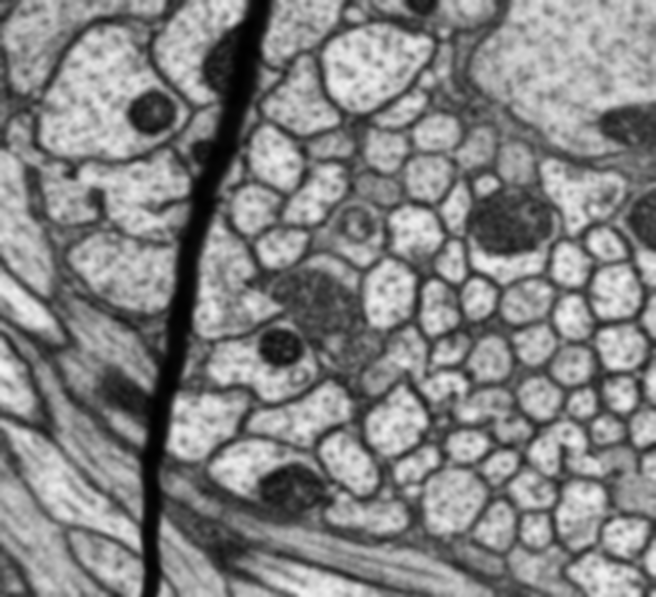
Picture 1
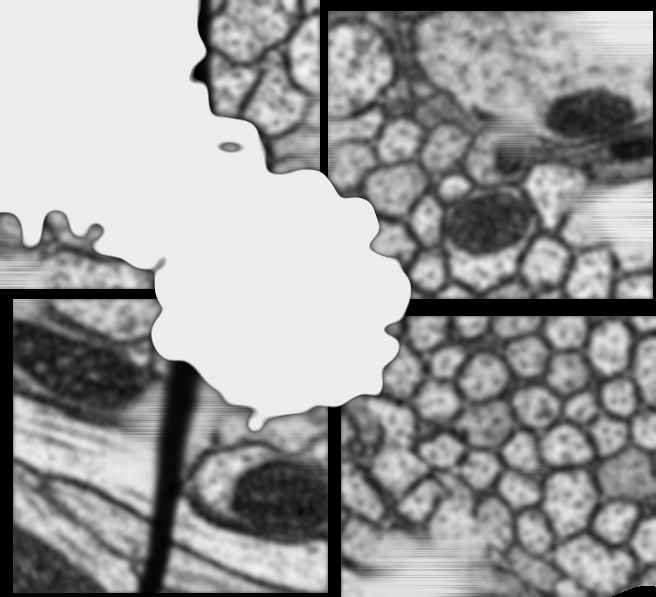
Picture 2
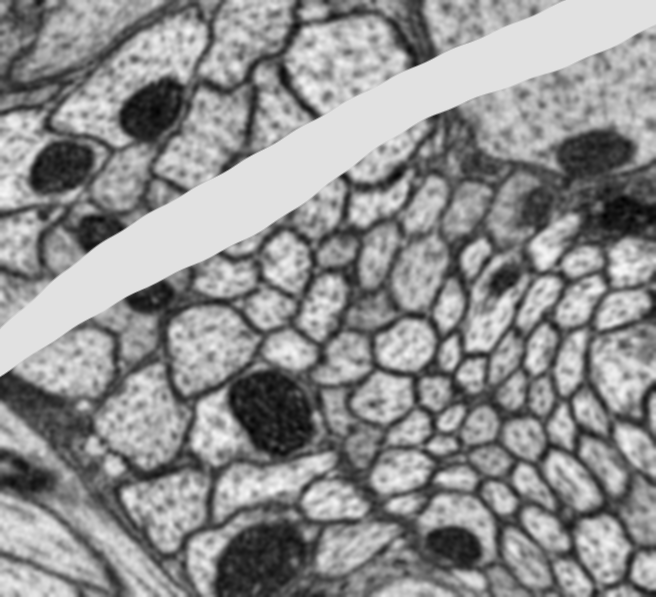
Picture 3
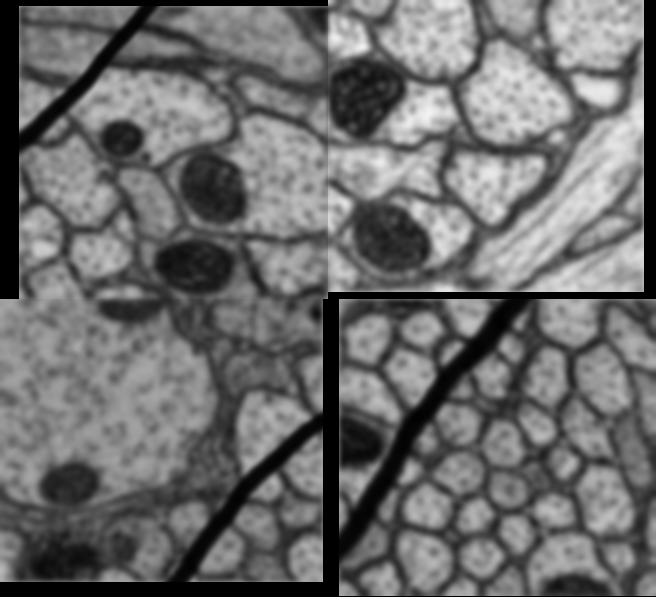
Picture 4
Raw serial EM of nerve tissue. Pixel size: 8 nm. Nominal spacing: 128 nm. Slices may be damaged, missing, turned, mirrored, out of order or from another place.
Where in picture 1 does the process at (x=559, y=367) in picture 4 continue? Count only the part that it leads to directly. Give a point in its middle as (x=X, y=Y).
(x=438, y=313)

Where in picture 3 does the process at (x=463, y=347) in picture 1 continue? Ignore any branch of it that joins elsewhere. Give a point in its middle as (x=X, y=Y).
(x=447, y=421)

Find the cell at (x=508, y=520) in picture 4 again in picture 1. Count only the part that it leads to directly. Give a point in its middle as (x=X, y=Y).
(x=504, y=463)

